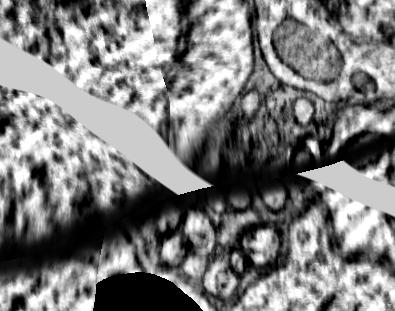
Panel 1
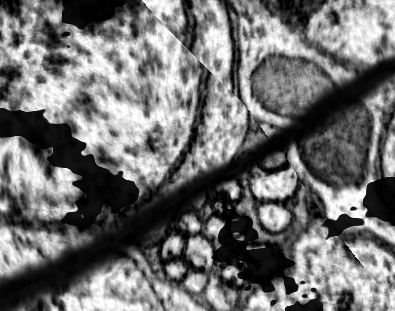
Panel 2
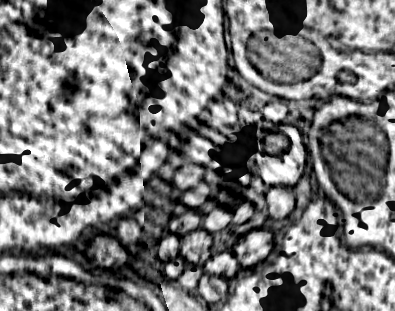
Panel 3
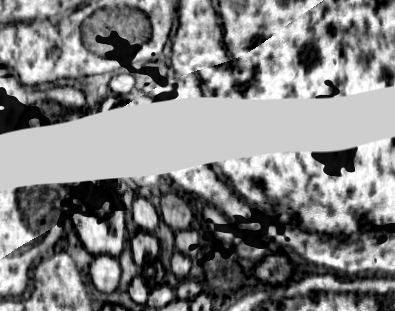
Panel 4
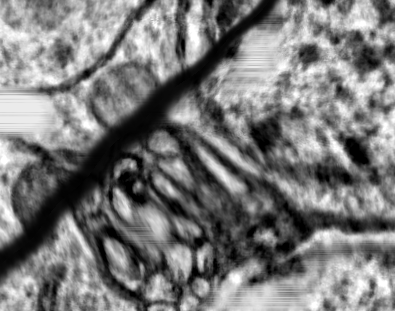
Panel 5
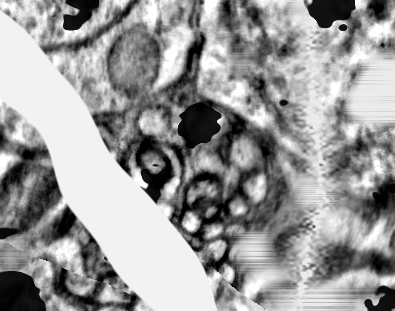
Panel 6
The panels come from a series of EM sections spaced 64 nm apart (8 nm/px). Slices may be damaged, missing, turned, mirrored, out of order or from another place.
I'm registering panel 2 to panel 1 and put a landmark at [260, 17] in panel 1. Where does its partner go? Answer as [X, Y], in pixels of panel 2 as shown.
[241, 53]

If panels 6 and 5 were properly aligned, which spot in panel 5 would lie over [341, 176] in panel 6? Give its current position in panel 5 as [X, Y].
[277, 149]

